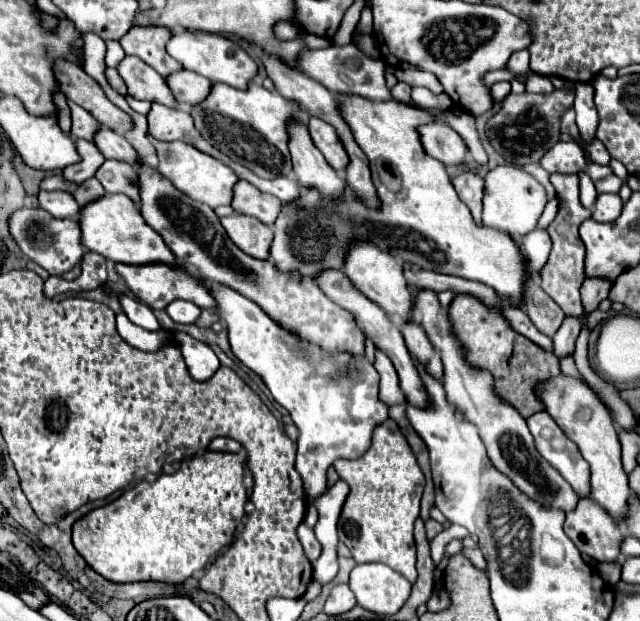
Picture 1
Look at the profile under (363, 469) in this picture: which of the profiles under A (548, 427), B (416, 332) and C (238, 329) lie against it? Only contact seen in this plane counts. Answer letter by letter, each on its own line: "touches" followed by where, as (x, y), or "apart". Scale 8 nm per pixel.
A: apart
B: apart
C: touches (367, 450)

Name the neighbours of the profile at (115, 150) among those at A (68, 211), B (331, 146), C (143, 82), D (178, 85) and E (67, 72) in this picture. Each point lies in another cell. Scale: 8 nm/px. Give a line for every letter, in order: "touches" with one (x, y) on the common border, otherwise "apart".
A: apart
B: apart
C: apart
D: apart
E: touches (111, 129)

